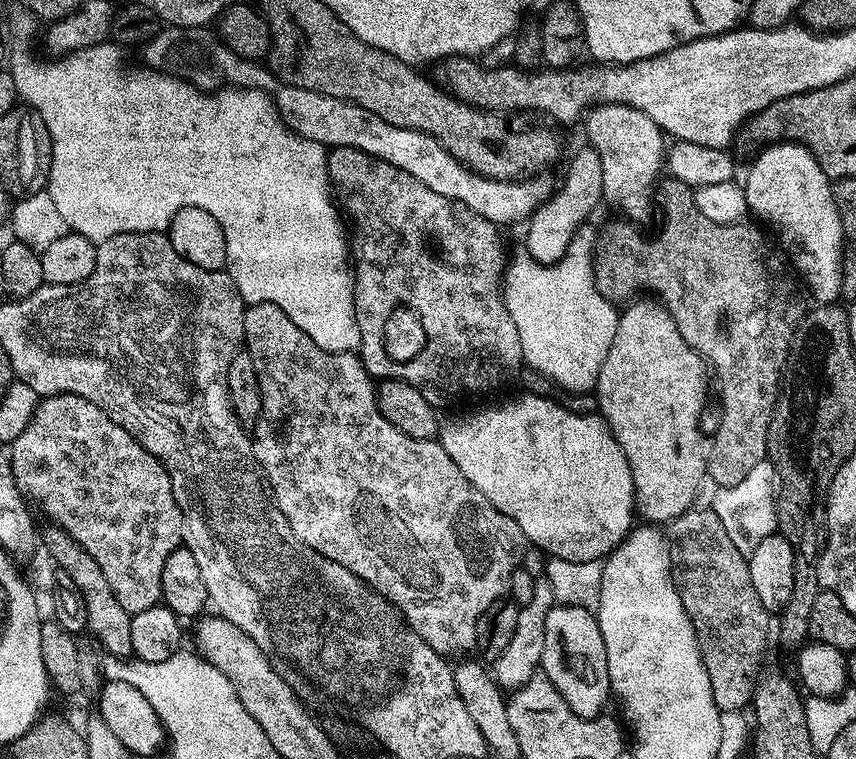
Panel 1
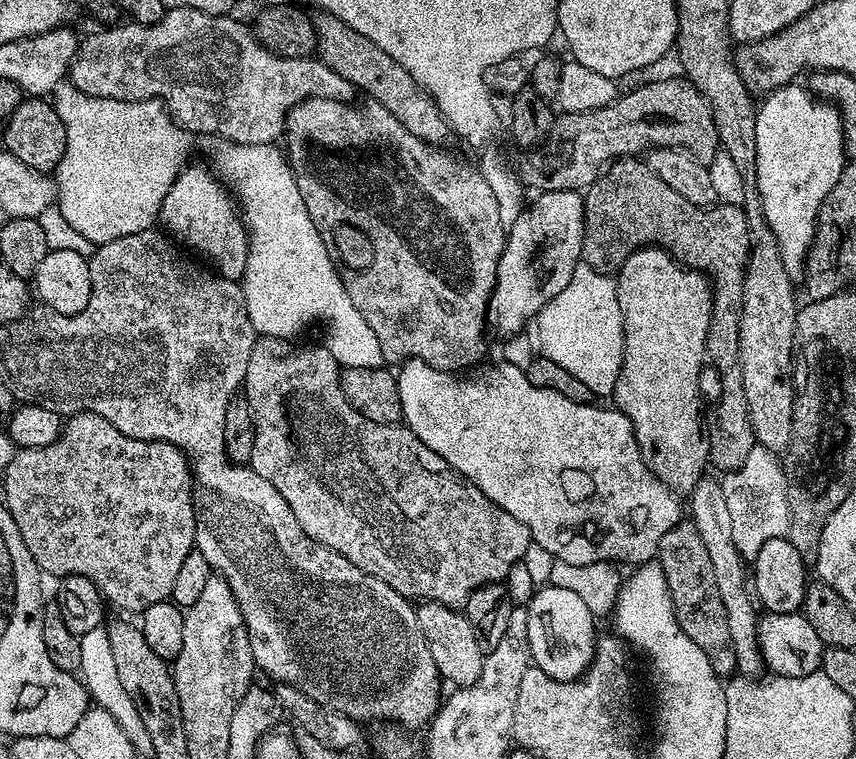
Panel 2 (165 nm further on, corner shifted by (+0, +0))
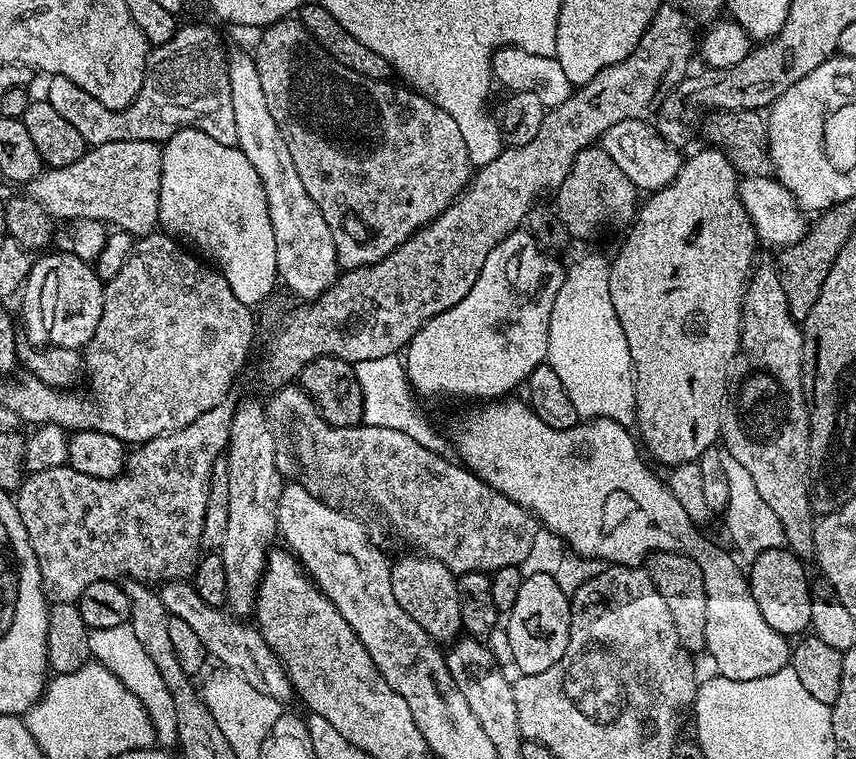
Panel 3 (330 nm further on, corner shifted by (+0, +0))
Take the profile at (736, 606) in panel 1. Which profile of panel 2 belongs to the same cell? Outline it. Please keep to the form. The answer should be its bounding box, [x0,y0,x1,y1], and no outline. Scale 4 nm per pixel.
[658,519,736,677]

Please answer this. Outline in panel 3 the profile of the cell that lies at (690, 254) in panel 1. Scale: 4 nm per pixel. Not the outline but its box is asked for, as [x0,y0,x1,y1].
[554,146,638,241]

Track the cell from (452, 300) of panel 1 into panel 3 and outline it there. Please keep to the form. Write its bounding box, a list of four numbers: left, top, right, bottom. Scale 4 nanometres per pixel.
[254,18,474,269]

